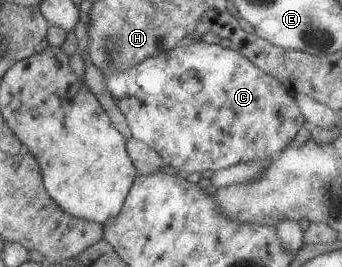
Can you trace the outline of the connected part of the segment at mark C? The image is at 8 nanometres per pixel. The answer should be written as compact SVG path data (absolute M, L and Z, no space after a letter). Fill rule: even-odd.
M203 41L191 43L185 47L172 48L171 51L160 52L151 59L146 59L143 63L134 65L131 69L118 70L116 73L105 75L108 88L118 103L120 110L124 112L129 120L133 138L144 141L148 146L160 153L160 158L164 165L172 166L176 174L190 175L191 173L214 172L226 167L248 161L272 158L293 140L294 134L300 130L300 126L305 122L302 113L296 104L295 98L283 87L283 84L273 76L262 72L254 66L244 55L234 49L225 49L222 45L210 44Z

